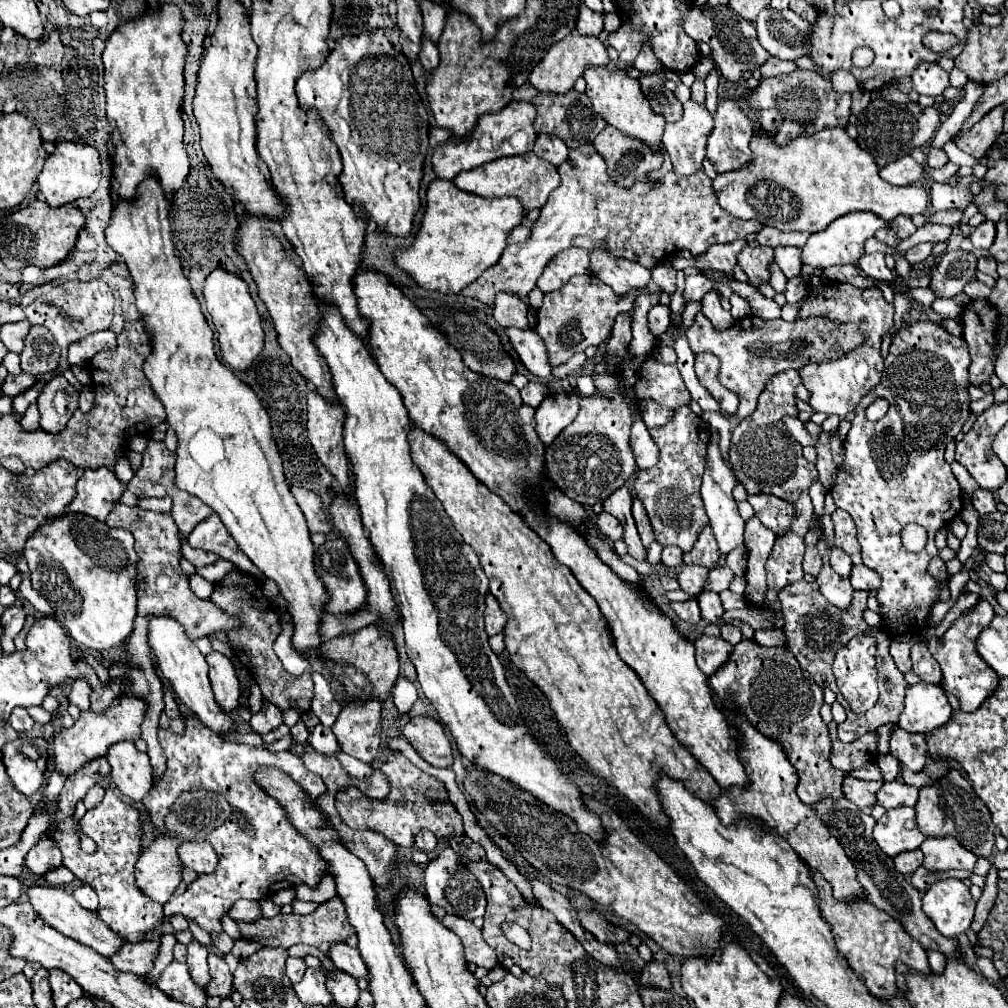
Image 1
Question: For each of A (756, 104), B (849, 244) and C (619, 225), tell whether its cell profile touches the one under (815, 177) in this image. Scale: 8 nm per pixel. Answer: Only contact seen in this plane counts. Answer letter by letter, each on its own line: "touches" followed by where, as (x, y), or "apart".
A: touches (799, 136)
B: touches (852, 212)
C: touches (731, 213)

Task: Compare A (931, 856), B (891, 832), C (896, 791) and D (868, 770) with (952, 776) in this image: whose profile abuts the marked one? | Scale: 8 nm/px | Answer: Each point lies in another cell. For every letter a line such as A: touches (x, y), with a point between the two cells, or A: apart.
A: touches (957, 840)
B: touches (917, 822)
C: touches (917, 797)
D: apart

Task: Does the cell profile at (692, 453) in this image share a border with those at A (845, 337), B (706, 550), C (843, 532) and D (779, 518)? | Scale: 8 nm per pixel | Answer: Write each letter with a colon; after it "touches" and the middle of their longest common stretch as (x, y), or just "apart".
A: apart
B: touches (697, 539)
C: apart
D: apart

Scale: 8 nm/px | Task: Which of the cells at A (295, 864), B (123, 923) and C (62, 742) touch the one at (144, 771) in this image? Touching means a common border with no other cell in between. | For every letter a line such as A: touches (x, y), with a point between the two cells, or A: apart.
A: touches (147, 792)
B: touches (121, 795)
C: touches (119, 742)

